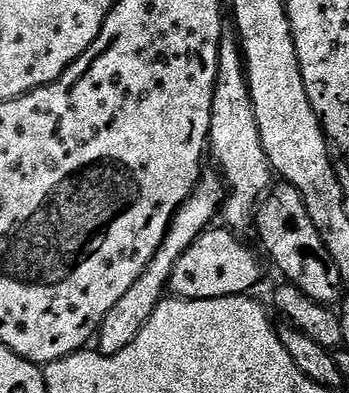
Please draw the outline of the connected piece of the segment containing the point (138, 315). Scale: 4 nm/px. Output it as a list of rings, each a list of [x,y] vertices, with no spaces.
[[[205,169],[201,173],[196,191],[180,206],[180,211],[172,218],[168,232],[154,260],[146,268],[146,272],[132,285],[130,292],[126,292],[126,296],[122,296],[122,300],[118,300],[114,308],[110,308],[110,312],[100,323],[98,349],[101,354],[111,356],[122,352],[122,348],[130,348],[130,344],[134,344],[138,332],[142,332],[150,316],[154,316],[154,308],[158,308],[158,304],[164,301],[172,280],[172,273],[180,258],[199,240],[201,234],[215,223],[212,221],[221,213],[222,203],[226,197],[226,183],[215,169],[212,170]]]

